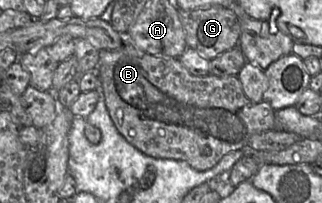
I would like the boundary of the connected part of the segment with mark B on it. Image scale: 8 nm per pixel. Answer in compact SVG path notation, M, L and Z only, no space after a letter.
M130 43L114 51L100 50L95 72L101 80L101 94L118 132L128 143L151 157L182 160L195 170L206 171L226 154L249 148L251 136L276 129L276 111L264 100L259 103L249 100L237 76L194 76L179 59L153 56Z

